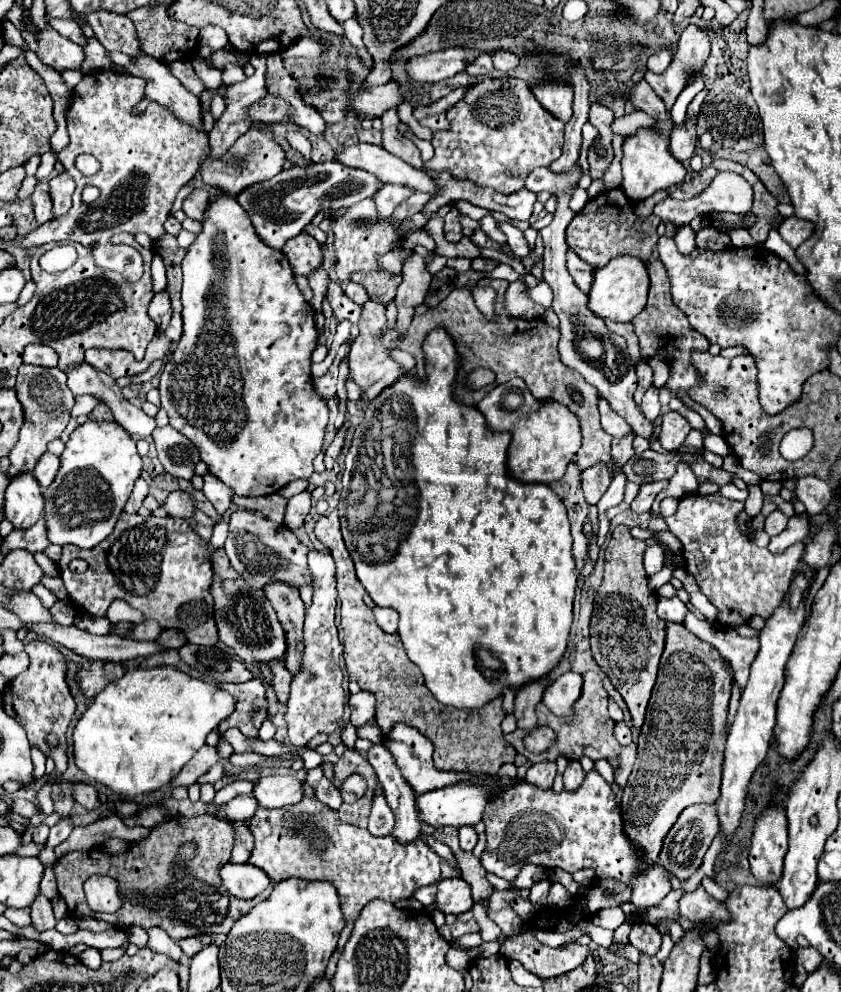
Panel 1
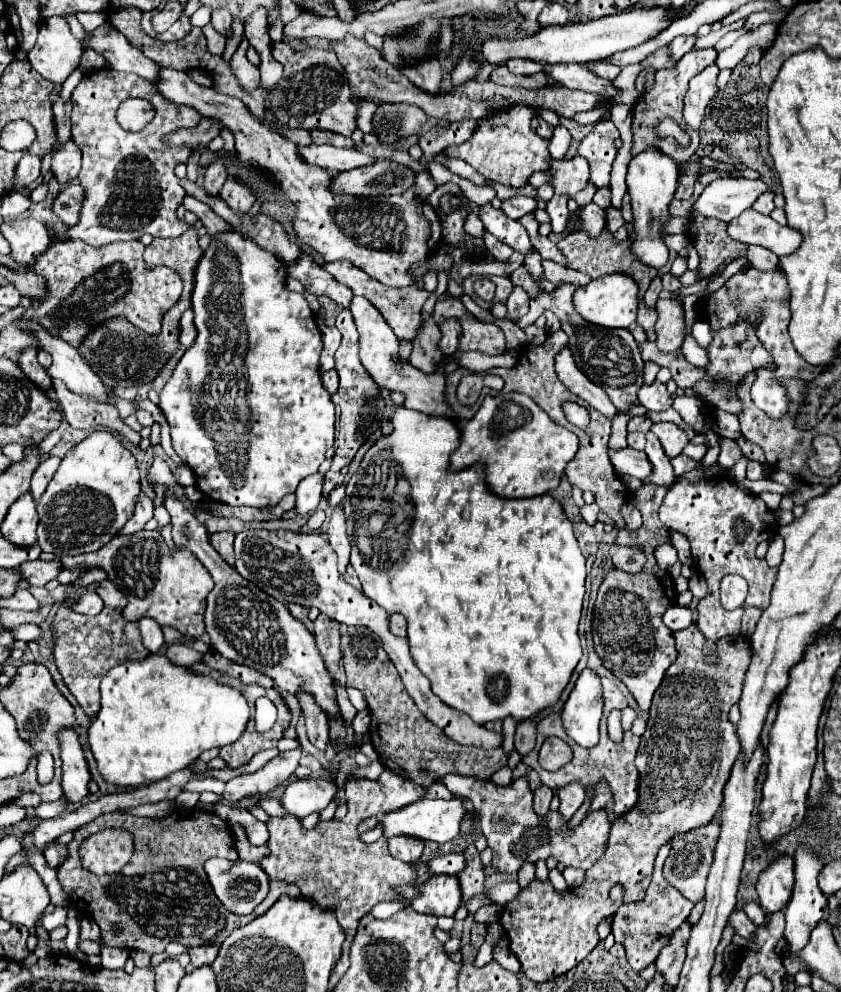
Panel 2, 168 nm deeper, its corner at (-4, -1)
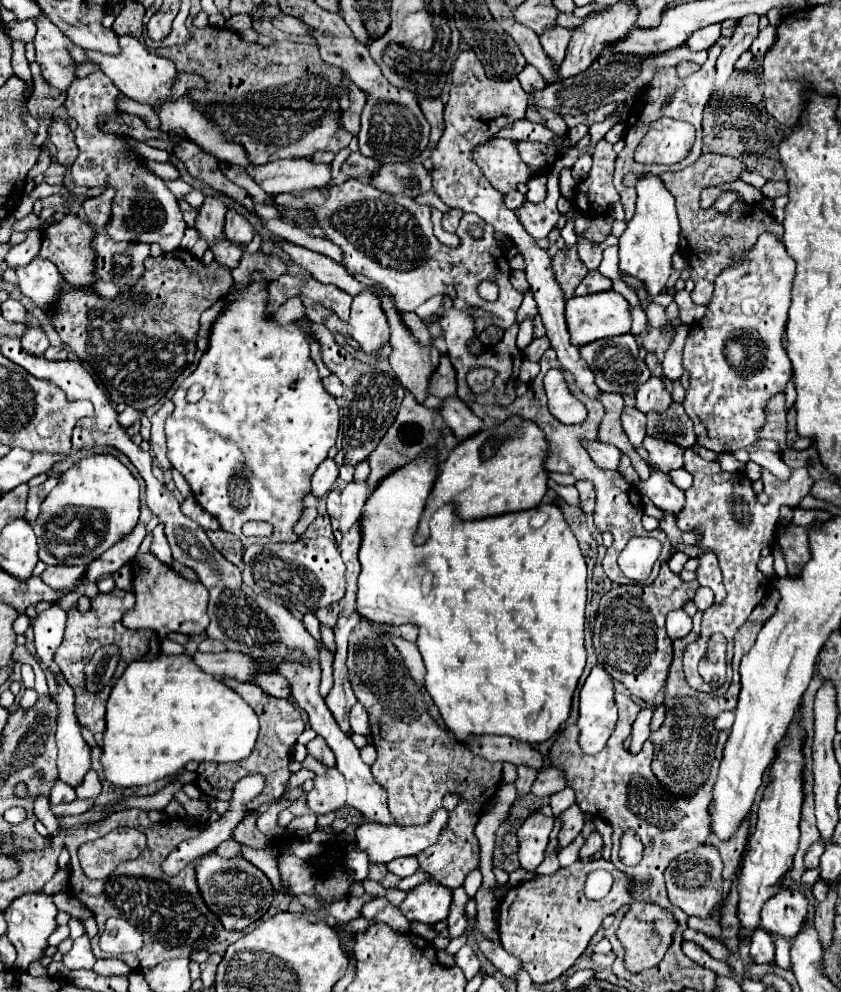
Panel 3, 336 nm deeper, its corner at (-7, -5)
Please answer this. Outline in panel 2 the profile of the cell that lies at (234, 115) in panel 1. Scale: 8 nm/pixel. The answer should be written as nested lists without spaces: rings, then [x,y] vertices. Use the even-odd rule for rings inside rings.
[[[217,159],[215,163],[209,165],[207,173],[205,173],[205,183],[203,183],[203,189],[207,191],[207,195],[211,197],[219,197],[219,191],[225,183],[227,175],[225,175],[225,165],[223,165],[223,159]]]

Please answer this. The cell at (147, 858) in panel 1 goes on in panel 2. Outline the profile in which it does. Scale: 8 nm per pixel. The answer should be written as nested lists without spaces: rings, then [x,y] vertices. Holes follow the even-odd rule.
[[[175,809],[165,819],[147,819],[115,811],[101,815],[97,821],[75,831],[73,841],[69,843],[69,855],[65,863],[57,869],[57,873],[59,883],[67,893],[69,907],[81,913],[91,913],[91,917],[101,929],[103,945],[121,947],[129,951],[133,947],[135,951],[145,951],[149,955],[161,953],[171,941],[181,943],[185,947],[221,945],[233,929],[243,927],[245,923],[263,915],[281,895],[301,895],[297,885],[291,885],[287,881],[271,881],[269,895],[251,915],[233,915],[215,897],[203,871],[203,863],[215,855],[221,855],[225,859],[237,859],[231,827],[213,813],[199,809]],[[109,827],[127,829],[135,837],[135,853],[119,873],[109,877],[97,877],[81,867],[79,845],[89,835]],[[113,923],[123,923],[123,931],[119,935],[111,933]]]

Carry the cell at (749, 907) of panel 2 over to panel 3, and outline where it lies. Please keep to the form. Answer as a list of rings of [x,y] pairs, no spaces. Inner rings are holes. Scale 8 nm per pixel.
[[[774,937],[776,945],[776,965],[782,969],[790,967],[790,943],[784,937]]]

